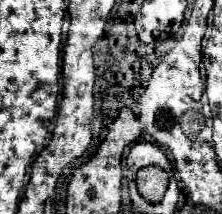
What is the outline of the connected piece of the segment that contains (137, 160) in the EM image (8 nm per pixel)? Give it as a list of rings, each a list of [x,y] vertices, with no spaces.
[[[135,142],[133,148],[127,154],[127,168],[131,172],[137,172],[139,168],[149,166],[149,164],[161,166],[167,172],[171,170],[171,162],[169,162],[169,158],[165,156],[165,152],[159,146],[151,144],[151,142]]]

